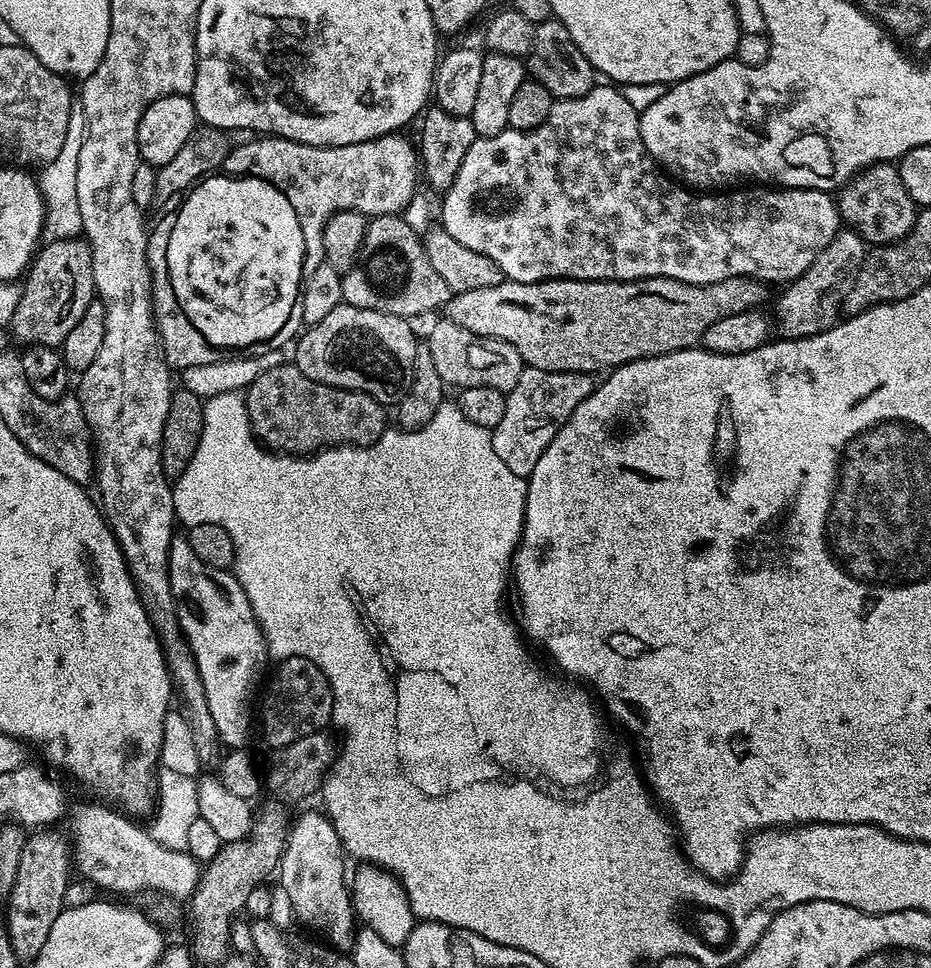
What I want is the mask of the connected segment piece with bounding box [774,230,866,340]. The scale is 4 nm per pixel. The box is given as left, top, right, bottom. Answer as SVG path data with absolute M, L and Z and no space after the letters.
M841 230L836 237L810 262L810 266L797 280L791 281L783 289L774 312L774 332L779 339L797 340L807 336L817 336L819 332L832 327L841 319L844 299L858 278L860 267L866 255L866 242L858 233Z

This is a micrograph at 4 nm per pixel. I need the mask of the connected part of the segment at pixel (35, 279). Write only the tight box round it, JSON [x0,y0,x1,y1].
[10,238,95,349]

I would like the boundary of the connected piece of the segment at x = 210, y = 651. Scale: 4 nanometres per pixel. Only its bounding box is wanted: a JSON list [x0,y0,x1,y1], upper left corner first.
[176,588,268,750]

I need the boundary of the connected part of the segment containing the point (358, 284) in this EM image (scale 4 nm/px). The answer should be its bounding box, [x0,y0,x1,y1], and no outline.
[342,214,454,318]

